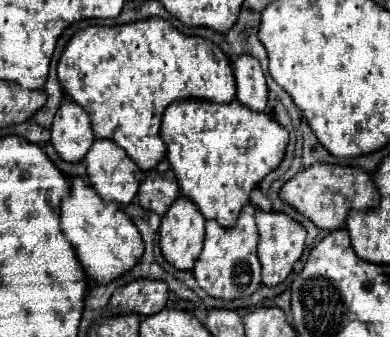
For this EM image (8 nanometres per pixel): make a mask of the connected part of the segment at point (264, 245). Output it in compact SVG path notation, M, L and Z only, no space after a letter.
M260 209L256 211L256 225L258 225L258 259L262 263L262 283L272 287L282 283L290 275L294 263L302 257L306 229L286 213Z

